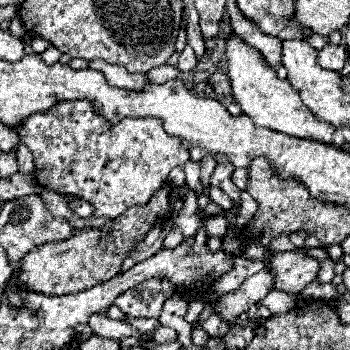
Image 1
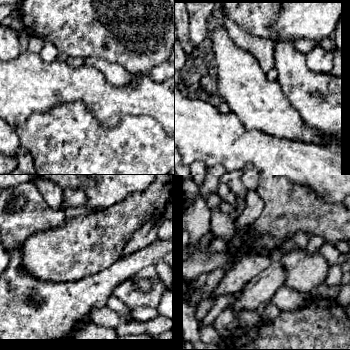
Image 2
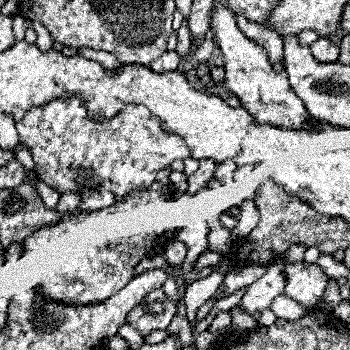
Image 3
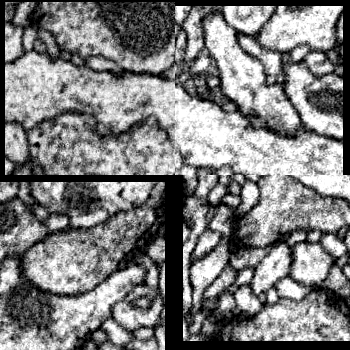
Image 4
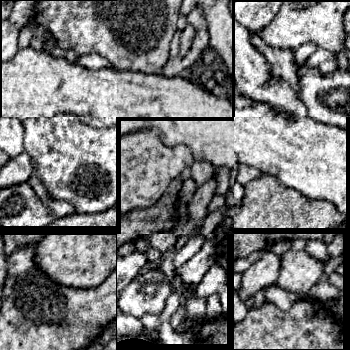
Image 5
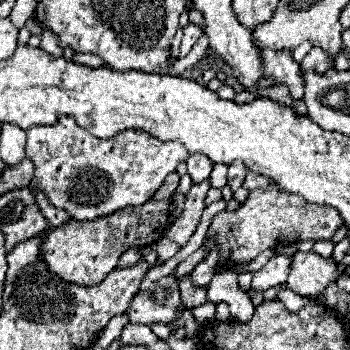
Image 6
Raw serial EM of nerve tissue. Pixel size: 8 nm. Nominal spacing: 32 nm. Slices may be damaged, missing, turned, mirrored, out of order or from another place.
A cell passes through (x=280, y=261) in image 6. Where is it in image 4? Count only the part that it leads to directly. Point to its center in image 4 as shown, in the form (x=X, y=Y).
(x=277, y=265)

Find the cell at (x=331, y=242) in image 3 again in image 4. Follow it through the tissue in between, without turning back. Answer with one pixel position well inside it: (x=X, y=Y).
(x=285, y=205)

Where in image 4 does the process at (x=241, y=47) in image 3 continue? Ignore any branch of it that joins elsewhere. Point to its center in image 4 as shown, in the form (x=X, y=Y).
(x=242, y=77)

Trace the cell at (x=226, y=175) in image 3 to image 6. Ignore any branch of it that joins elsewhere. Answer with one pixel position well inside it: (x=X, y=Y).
(x=238, y=170)

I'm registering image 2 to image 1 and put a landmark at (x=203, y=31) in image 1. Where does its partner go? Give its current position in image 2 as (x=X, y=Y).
(x=193, y=34)

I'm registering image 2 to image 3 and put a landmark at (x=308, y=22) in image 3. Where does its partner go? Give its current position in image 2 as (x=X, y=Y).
(x=301, y=32)

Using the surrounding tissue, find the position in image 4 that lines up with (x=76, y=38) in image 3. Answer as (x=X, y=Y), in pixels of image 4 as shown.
(x=86, y=49)

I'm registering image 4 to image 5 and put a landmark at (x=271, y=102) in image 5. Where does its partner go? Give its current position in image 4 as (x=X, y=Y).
(x=263, y=105)

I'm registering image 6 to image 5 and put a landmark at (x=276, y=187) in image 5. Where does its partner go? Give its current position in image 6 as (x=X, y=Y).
(x=281, y=193)

